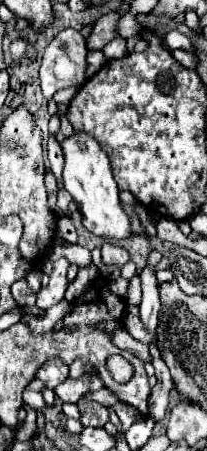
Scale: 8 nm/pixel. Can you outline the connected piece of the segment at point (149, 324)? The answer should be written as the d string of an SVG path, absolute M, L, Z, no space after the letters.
M158 252L149 253L149 263L139 275L141 285L143 285L143 301L139 305L141 321L143 321L145 329L151 331L153 335L157 333L157 325L159 325L159 289L157 289L157 281L155 281L155 265L161 261L161 258L162 255Z

